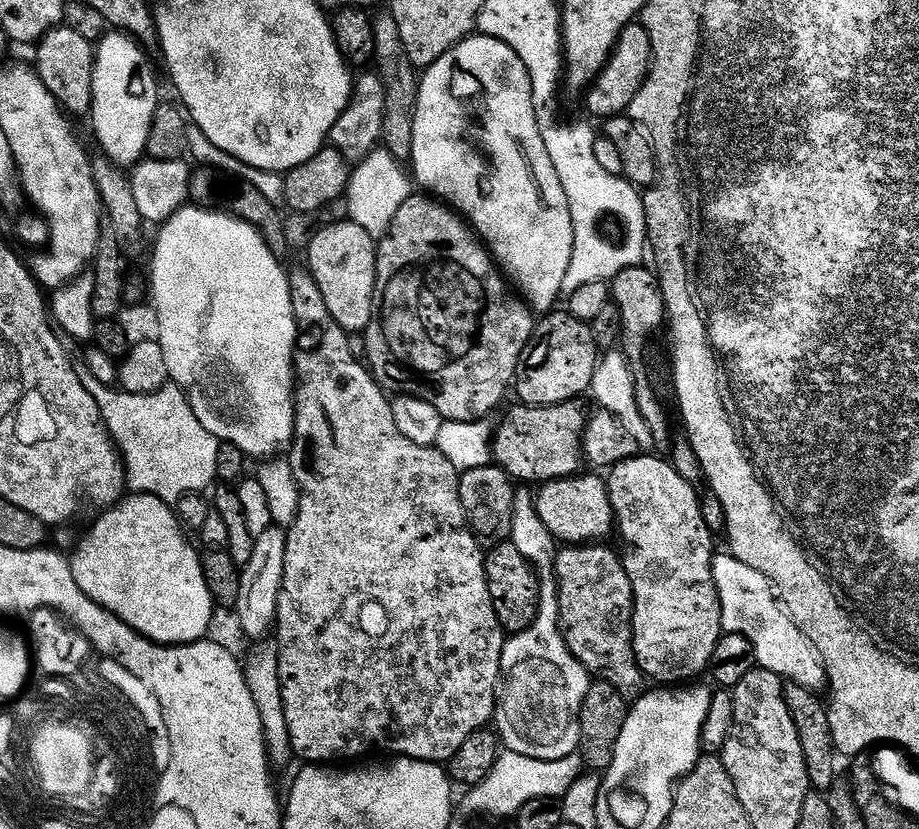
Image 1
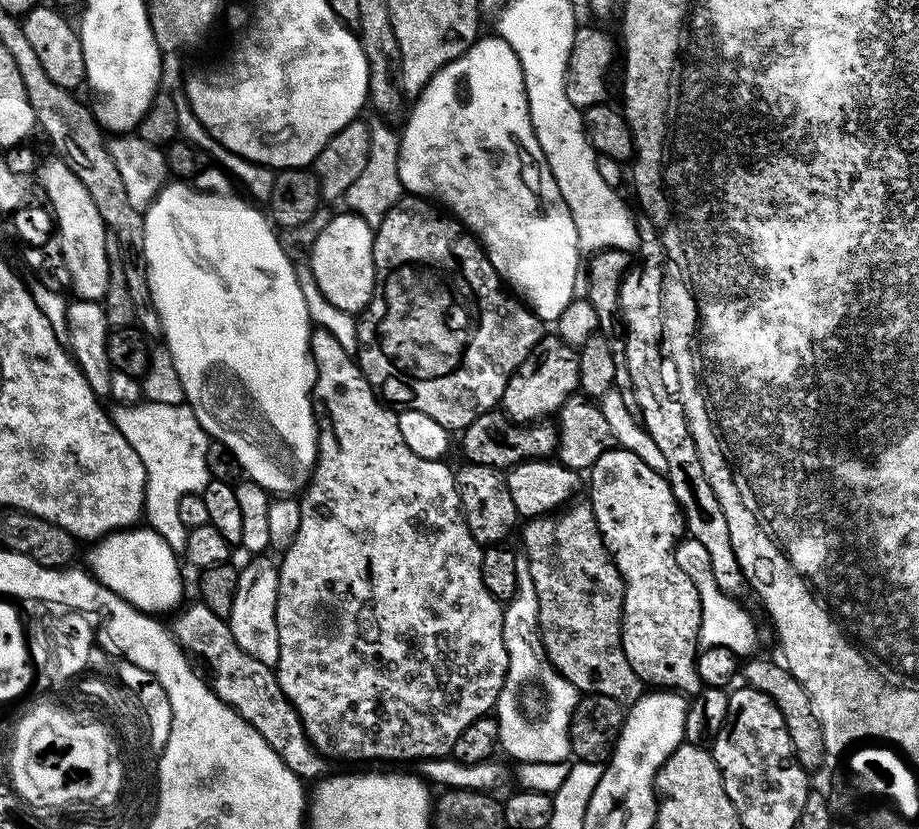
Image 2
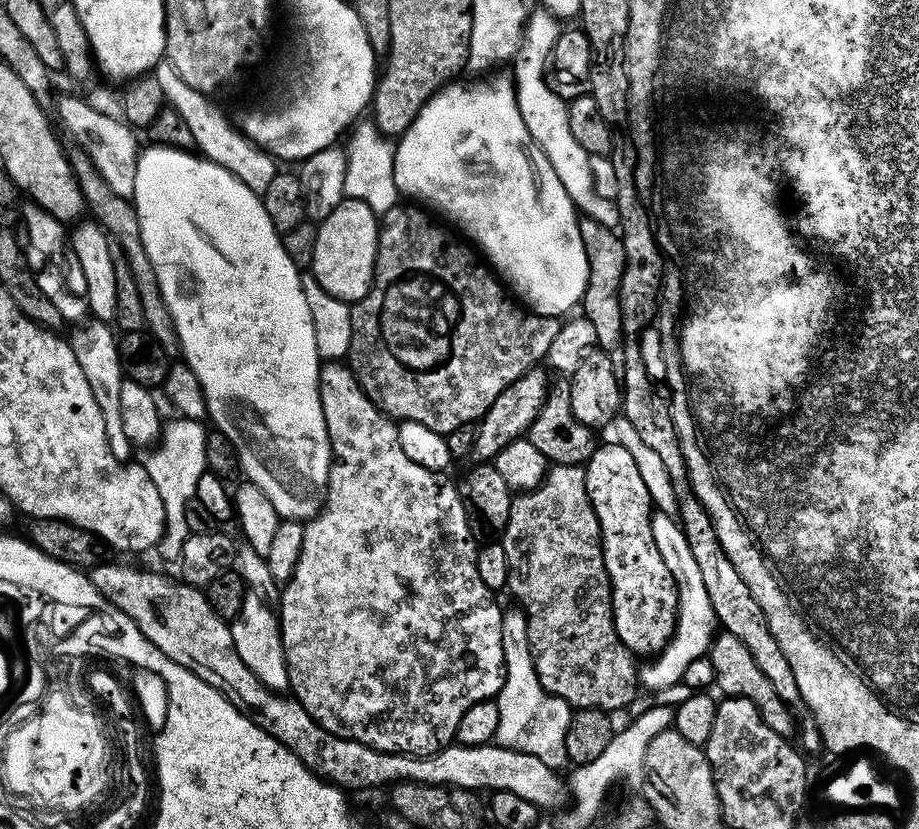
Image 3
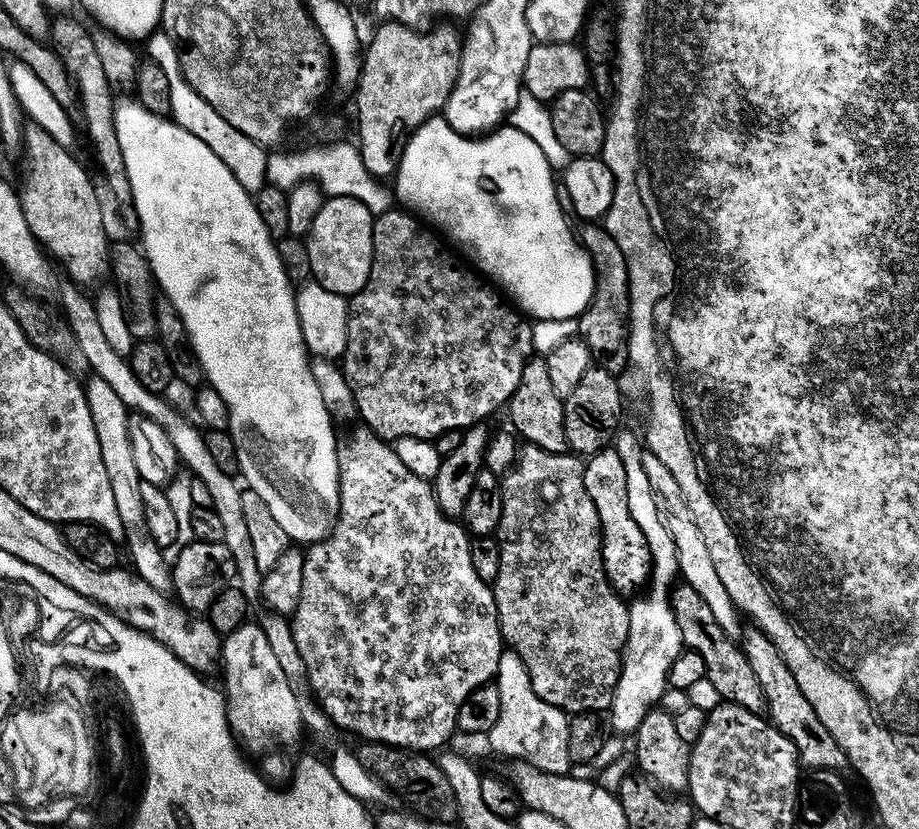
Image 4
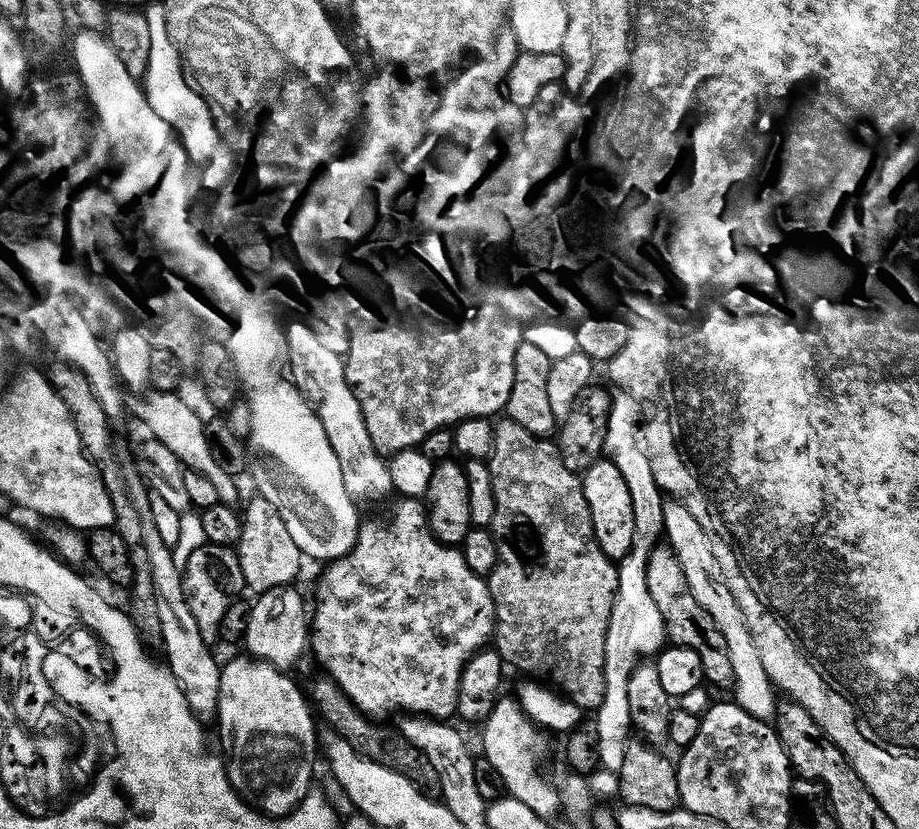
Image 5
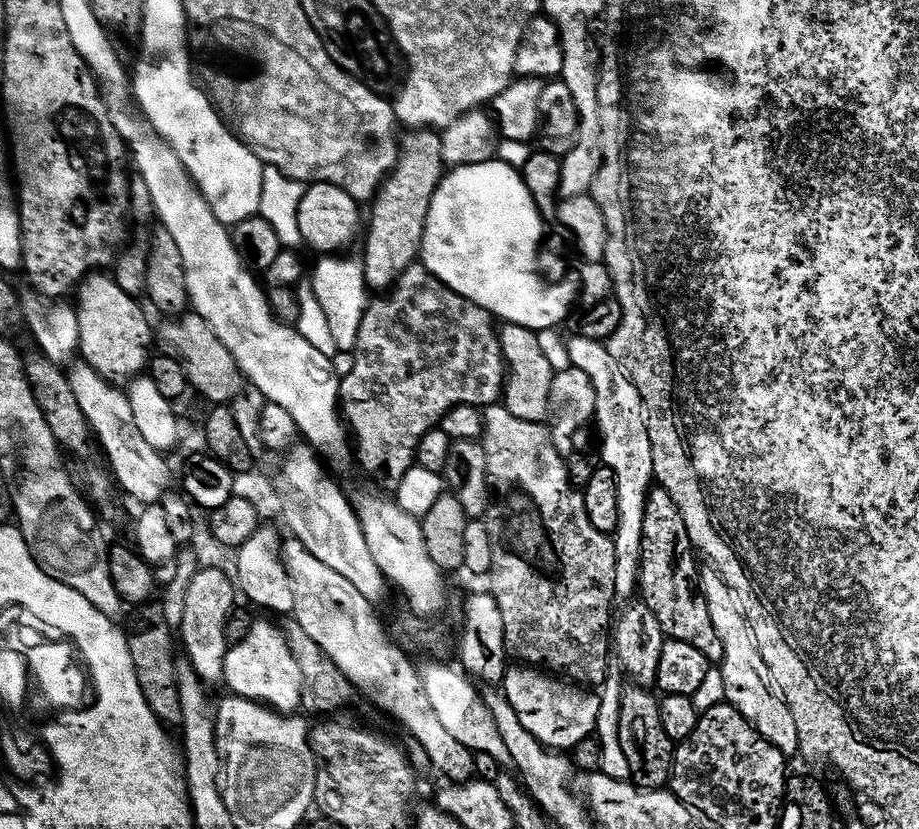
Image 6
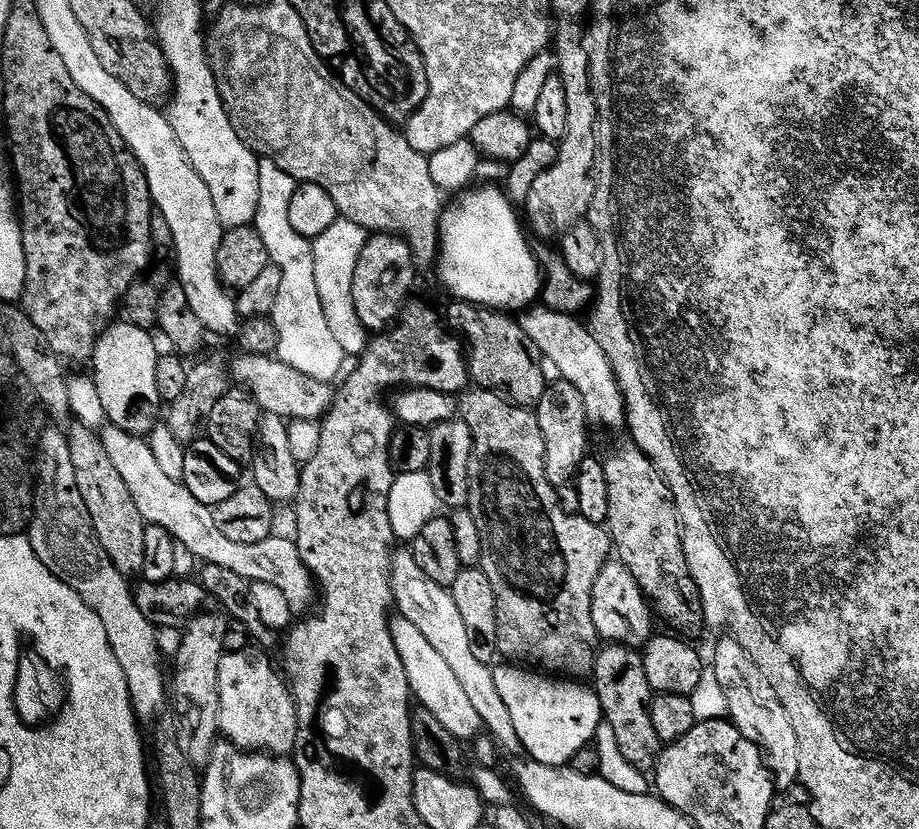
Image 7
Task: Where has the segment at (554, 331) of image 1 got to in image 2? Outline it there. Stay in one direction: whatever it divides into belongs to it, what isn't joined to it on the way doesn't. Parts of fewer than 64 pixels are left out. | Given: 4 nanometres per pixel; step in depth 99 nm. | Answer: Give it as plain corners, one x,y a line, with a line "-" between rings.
546,334
542,336
535,348
521,366
512,372
512,376
507,380
506,390
503,391
501,400
501,409
505,412
513,423
533,423
545,419
546,415
557,413
565,398
573,395
579,389
579,362
577,351
565,343
563,339
556,334

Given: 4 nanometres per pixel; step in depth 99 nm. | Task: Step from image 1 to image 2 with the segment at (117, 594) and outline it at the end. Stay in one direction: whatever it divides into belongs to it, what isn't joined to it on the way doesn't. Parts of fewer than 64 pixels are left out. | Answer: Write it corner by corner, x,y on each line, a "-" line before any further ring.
129,526
118,532
110,532
91,545
88,552
87,571
102,586
114,590
130,606
139,612
161,614
181,607
184,596
184,580
180,577
178,553
152,528

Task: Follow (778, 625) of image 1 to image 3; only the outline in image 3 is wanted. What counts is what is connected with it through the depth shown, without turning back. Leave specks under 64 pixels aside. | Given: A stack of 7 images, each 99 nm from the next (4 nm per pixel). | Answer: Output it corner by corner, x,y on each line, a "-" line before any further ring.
656,512
652,518
652,533
654,542
659,546
660,551
668,555
668,568
677,581
692,580
692,592
686,592
686,590
680,592
675,634
662,651
655,653
654,658
645,663
649,664
645,668
643,665
638,672
638,680
643,687
645,684
646,687
660,692
663,688
679,685
686,674
686,666
690,666
694,658
703,656
709,651
714,639
712,626
714,627
717,623
717,619
702,582
702,571
698,568
698,562
695,561
692,550
688,548
684,531
680,528
679,523
665,512

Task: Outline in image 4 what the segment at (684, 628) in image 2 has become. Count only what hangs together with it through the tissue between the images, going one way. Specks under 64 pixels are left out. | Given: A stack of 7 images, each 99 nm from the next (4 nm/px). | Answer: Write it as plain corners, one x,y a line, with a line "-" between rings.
605,446
587,457
584,481
586,494
590,494
594,510
598,510
602,537
600,553
604,559
608,581
621,594
636,591
639,593
639,588
648,580
648,572
653,571
652,555
642,530
638,530
638,522
634,522
630,514
630,502
626,498
626,470
622,466
622,458
618,458
615,447

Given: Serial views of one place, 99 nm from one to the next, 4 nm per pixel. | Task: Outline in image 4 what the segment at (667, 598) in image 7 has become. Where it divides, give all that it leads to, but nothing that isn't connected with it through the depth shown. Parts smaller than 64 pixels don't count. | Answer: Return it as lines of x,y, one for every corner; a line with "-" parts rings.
683,582
677,583
676,589
671,589
670,592
670,607
674,618
678,622
678,630
680,631
680,643
685,649
694,654
700,654
703,662
706,664
705,681
709,683
711,688
720,696
718,697
725,703
731,703
736,705
742,705
744,709
750,710
752,713
759,715
765,711
766,700
763,695
762,688
750,668
750,664
747,662
747,658
744,656
743,651
737,646
737,643
730,639
725,634
725,630
715,621
713,611
709,606
706,606
706,602
699,597
688,584

